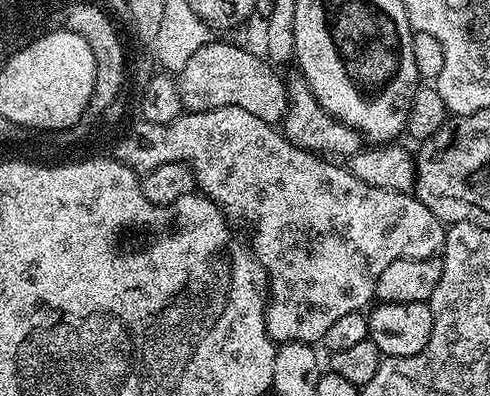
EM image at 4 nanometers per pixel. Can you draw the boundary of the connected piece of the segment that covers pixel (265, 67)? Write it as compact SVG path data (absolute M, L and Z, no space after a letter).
M210 42L195 50L175 76L182 109L209 112L213 108L235 106L247 110L247 114L255 114L263 122L280 125L289 105L289 90L286 81L277 77L278 69L258 56L237 44Z

